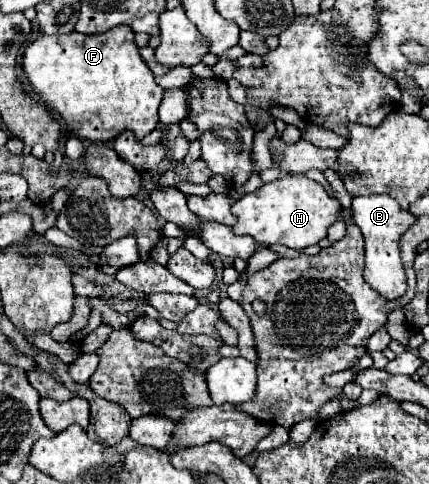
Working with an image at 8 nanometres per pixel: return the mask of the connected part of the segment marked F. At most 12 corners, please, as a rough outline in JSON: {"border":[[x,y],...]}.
{"border":[[126,25],[42,35],[22,71],[84,141],[158,127]]}

